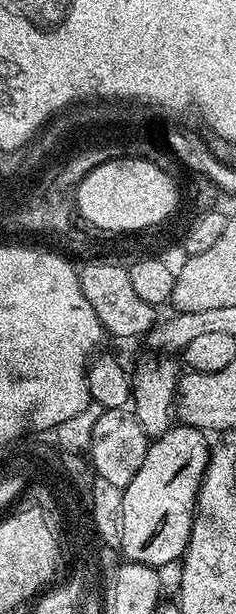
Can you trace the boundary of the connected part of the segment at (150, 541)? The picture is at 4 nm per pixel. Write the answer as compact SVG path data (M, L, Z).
M174 424L170 430L155 437L147 445L144 464L140 472L124 487L122 499L122 544L120 554L127 562L139 562L145 566L163 568L169 562L177 563L186 553L190 542L190 530L194 527L194 516L198 504L198 490L202 487L202 477L210 463L212 442L209 442L207 431L197 430L191 426Z

